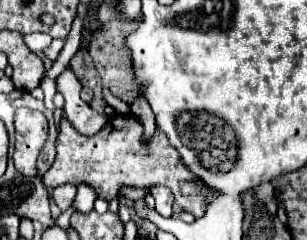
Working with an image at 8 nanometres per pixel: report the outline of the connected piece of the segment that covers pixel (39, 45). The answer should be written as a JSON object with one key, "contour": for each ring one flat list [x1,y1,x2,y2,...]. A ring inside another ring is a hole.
{"contour":[[32,33,32,35,26,35,26,37,24,37,24,43,28,45,30,51,42,53,46,47,50,47,52,37,50,37,48,33]]}

